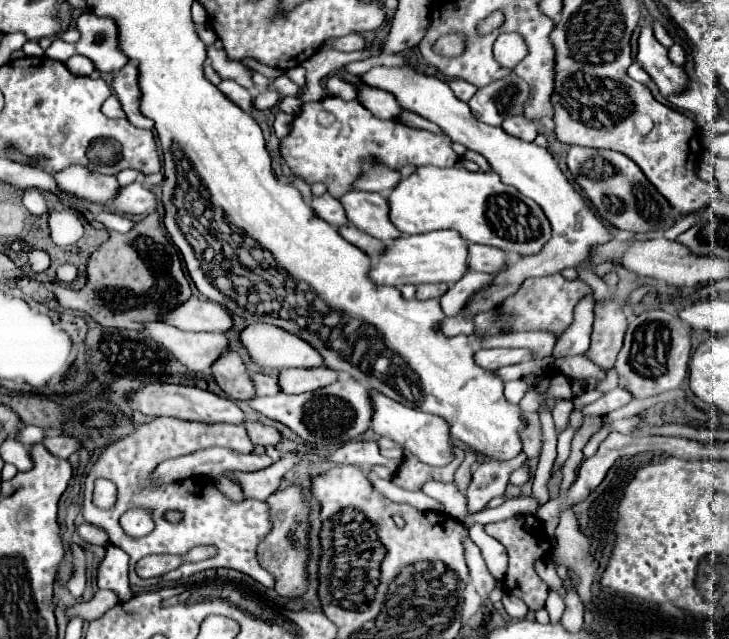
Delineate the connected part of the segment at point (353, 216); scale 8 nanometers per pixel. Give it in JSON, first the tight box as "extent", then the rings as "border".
{"extent":[341,190,403,242],"border":[[[351,190],[341,198],[341,204],[347,212],[351,224],[373,238],[383,242],[395,240],[395,236],[403,236],[389,220],[387,198],[377,192],[361,192]]]}

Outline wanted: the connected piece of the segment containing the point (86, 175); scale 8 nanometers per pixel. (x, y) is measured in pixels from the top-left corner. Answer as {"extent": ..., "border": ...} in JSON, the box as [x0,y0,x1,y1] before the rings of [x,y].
{"extent":[53,166,119,206],"border":[[[69,166],[61,172],[55,172],[53,176],[61,192],[71,192],[71,196],[83,198],[91,204],[105,206],[119,192],[119,182],[115,176],[91,172],[89,168],[83,166]]]}

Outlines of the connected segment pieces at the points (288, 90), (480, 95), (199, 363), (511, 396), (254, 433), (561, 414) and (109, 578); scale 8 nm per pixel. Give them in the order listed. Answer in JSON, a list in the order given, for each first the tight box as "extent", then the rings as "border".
[{"extent":[275,74,301,96],"border":[[[283,74],[283,76],[279,76],[279,78],[275,80],[275,88],[277,88],[283,96],[297,96],[299,90],[301,90],[301,86],[297,86],[287,74]]]},{"extent":[469,74,529,126],"border":[[[509,74],[485,88],[479,88],[469,100],[469,106],[477,120],[491,126],[501,126],[501,122],[509,116],[523,116],[529,96],[529,84],[523,78]]]},{"extent":[145,324,229,372],"border":[[[145,324],[147,334],[193,372],[207,372],[229,348],[226,332],[193,332],[169,324]]]},{"extent":[505,380,529,404],"border":[[[511,380],[511,382],[505,382],[505,396],[507,396],[507,400],[511,402],[515,402],[515,404],[519,404],[519,400],[521,400],[521,394],[525,394],[529,390],[529,384],[525,382],[525,380]]]},{"extent":[245,422,281,446],"border":[[[245,422],[249,438],[259,446],[275,446],[281,442],[281,434],[273,426],[263,426],[259,422]]]},{"extent":[553,400,573,432],"border":[[[557,400],[555,404],[553,404],[553,420],[555,420],[555,426],[557,426],[557,430],[561,432],[561,430],[565,430],[565,426],[567,426],[567,422],[569,422],[569,414],[571,414],[571,410],[573,410],[573,402],[569,400]]]},{"extent":[97,544,133,602],"border":[[[109,544],[105,548],[105,558],[97,566],[97,586],[113,590],[121,602],[129,600],[133,596],[129,588],[129,578],[127,578],[127,562],[129,556],[121,550]]]}]

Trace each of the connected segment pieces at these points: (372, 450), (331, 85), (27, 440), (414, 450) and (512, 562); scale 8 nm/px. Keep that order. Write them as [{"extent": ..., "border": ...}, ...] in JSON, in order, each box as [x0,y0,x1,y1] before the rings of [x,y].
[{"extent":[331,440,401,472],"border":[[[351,440],[345,446],[337,448],[331,454],[333,464],[355,464],[355,466],[385,466],[391,472],[397,472],[401,468],[401,460],[389,460],[383,458],[379,452],[377,442],[365,442],[365,440]]]},{"extent":[327,76,357,100],"border":[[[331,76],[327,80],[327,92],[331,96],[339,96],[339,98],[345,98],[345,100],[355,100],[357,98],[357,86],[353,86],[351,82],[347,82],[341,76]]]},{"extent":[15,426,43,446],"border":[[[23,426],[19,430],[19,436],[15,436],[17,442],[29,446],[29,444],[37,444],[43,440],[43,430],[41,428],[35,428],[35,426]]]},{"extent":[371,394,455,466],"border":[[[371,394],[371,400],[375,406],[375,414],[371,418],[371,428],[375,434],[395,440],[403,450],[417,456],[417,460],[421,460],[429,466],[447,466],[455,458],[447,420],[443,420],[439,416],[431,416],[427,412],[419,412],[419,410],[401,406],[399,402],[395,402],[383,394]]]},{"extent":[485,514,551,610],"border":[[[517,514],[511,520],[501,520],[501,522],[487,524],[485,532],[489,536],[493,536],[495,540],[499,540],[507,548],[509,570],[505,574],[505,590],[509,594],[515,594],[517,598],[521,598],[529,606],[529,610],[539,610],[541,606],[545,606],[549,588],[537,576],[537,572],[533,568],[533,562],[537,558],[543,558],[551,550],[551,546],[549,546],[549,538],[547,538],[545,530],[543,530],[543,526],[539,526],[539,520],[535,516],[531,516],[531,514]]]}]

